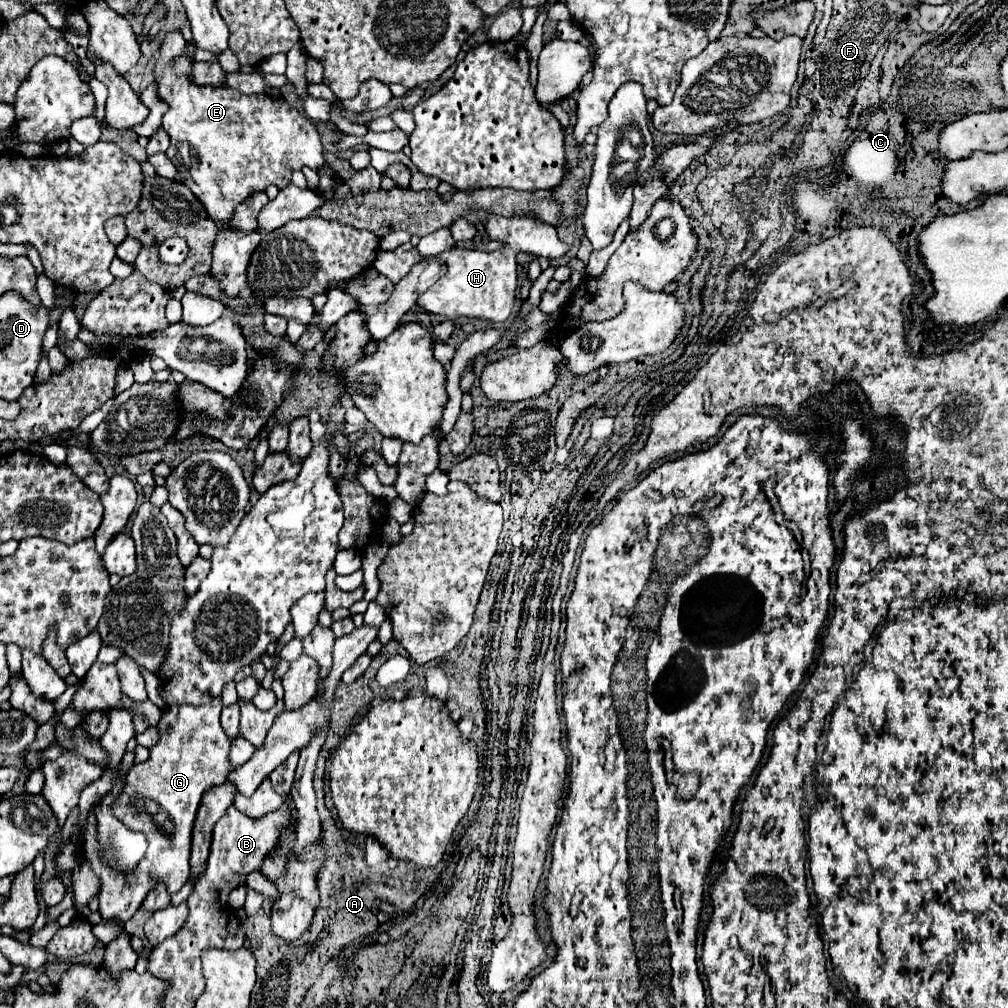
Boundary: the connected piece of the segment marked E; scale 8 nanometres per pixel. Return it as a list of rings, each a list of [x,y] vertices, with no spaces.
[[[181,30],[167,32],[165,38],[163,38],[163,44],[161,44],[161,48],[159,48],[159,58],[157,58],[155,68],[153,68],[153,80],[157,82],[157,96],[159,96],[159,100],[163,100],[165,104],[169,104],[169,110],[167,110],[165,116],[163,116],[163,130],[169,134],[171,146],[169,146],[169,150],[167,150],[165,154],[173,160],[173,164],[175,164],[175,168],[177,168],[177,174],[179,174],[179,182],[183,182],[187,188],[191,188],[191,192],[193,192],[193,194],[197,196],[197,200],[203,204],[207,216],[221,226],[221,230],[217,232],[217,238],[215,238],[215,242],[213,242],[213,272],[215,272],[215,276],[219,276],[219,284],[223,284],[223,290],[227,290],[229,296],[237,296],[239,290],[247,286],[247,260],[251,258],[251,252],[253,252],[255,246],[259,244],[261,234],[259,234],[259,232],[243,234],[243,232],[239,232],[239,230],[233,230],[233,228],[229,226],[229,222],[231,222],[231,218],[233,218],[235,208],[237,208],[241,202],[249,200],[255,192],[265,192],[267,186],[271,186],[271,184],[277,186],[279,190],[287,188],[287,186],[291,184],[291,172],[293,172],[293,170],[301,170],[303,166],[309,166],[311,170],[317,172],[317,170],[325,164],[323,146],[321,146],[319,132],[317,132],[317,128],[313,126],[313,122],[311,122],[309,118],[305,118],[299,110],[295,110],[293,106],[289,106],[283,98],[279,98],[279,96],[277,96],[277,98],[271,98],[271,96],[245,96],[245,94],[239,94],[239,92],[233,90],[233,88],[197,86],[197,84],[193,84],[193,80],[191,80],[191,66],[193,66],[193,60],[191,60],[189,54],[187,54],[187,42],[185,42],[185,38],[181,36]]]

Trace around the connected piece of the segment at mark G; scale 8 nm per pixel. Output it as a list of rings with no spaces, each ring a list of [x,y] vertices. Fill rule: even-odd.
[[[221,698],[211,700],[203,706],[171,706],[159,720],[161,740],[151,748],[151,758],[143,764],[135,764],[127,772],[127,788],[123,796],[115,802],[115,814],[121,818],[131,830],[143,832],[147,836],[149,848],[147,856],[139,862],[139,868],[127,876],[119,874],[111,866],[99,860],[99,844],[95,840],[95,816],[89,814],[87,828],[83,834],[83,854],[85,860],[93,866],[95,874],[101,878],[101,894],[99,894],[99,914],[107,920],[127,922],[141,906],[143,898],[151,888],[155,888],[155,880],[163,880],[169,894],[179,892],[189,878],[189,854],[191,854],[191,830],[195,822],[197,808],[201,804],[203,794],[223,784],[223,776],[231,772],[229,750],[231,740],[223,736],[223,728],[219,724],[221,714]],[[147,802],[151,804],[171,804],[171,824],[157,828],[153,824],[151,814],[145,810]]]

